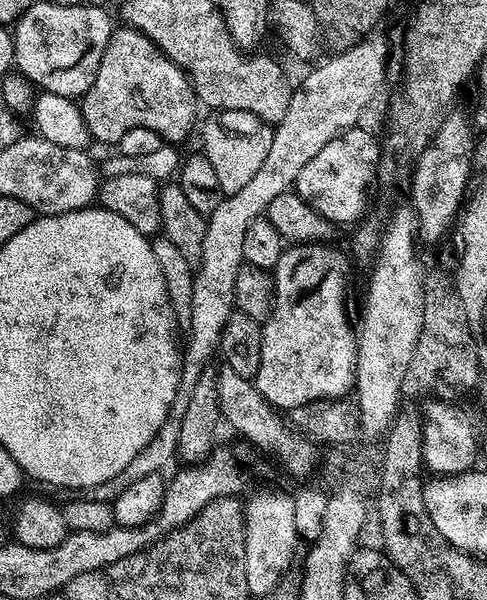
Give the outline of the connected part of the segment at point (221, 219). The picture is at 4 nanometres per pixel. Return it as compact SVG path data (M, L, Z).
M380 32L367 34L366 37L355 42L349 50L333 53L333 58L325 57L319 64L313 65L312 70L292 91L290 108L286 108L286 116L275 123L270 153L266 156L262 168L258 168L254 180L240 188L238 192L224 196L212 214L207 215L206 240L202 240L202 260L198 267L198 275L194 277L194 316L186 327L190 333L188 344L185 343L180 368L180 383L174 396L172 411L168 419L158 428L156 438L126 464L118 476L110 476L110 480L103 484L94 484L90 488L78 491L79 497L86 500L102 500L112 502L130 484L142 480L142 476L150 476L167 471L172 458L177 457L178 436L182 432L182 418L186 408L190 405L190 395L194 393L194 384L198 384L198 376L202 376L204 369L217 357L220 348L220 337L226 320L230 320L236 305L234 296L234 280L238 280L240 267L245 265L242 244L246 241L246 228L255 218L261 217L267 211L270 200L274 196L289 193L298 180L298 172L330 144L342 132L353 129L356 122L364 114L364 109L376 98L380 85L384 82L384 69L388 66L388 42Z

